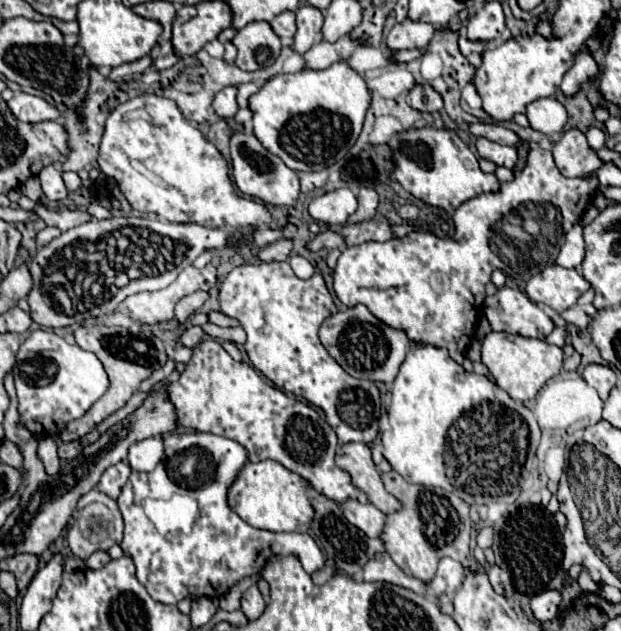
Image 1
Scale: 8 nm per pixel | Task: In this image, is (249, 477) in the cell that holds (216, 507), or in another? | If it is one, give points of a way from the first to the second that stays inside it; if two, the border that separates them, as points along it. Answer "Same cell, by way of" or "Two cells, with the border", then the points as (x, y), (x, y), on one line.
Two cells, with the border (249, 461), (239, 471), (236, 479), (229, 487), (227, 493), (228, 506), (244, 522), (258, 530), (267, 530), (273, 533), (307, 533)

